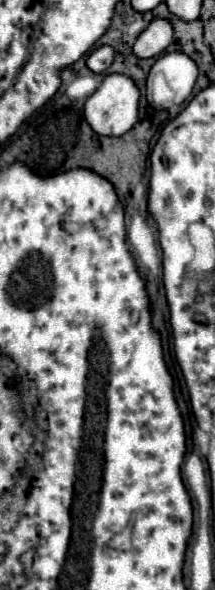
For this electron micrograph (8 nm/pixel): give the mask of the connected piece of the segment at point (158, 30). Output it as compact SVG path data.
M155 18L133 44L133 54L137 58L153 58L159 56L171 42L173 42L173 26L163 18Z

